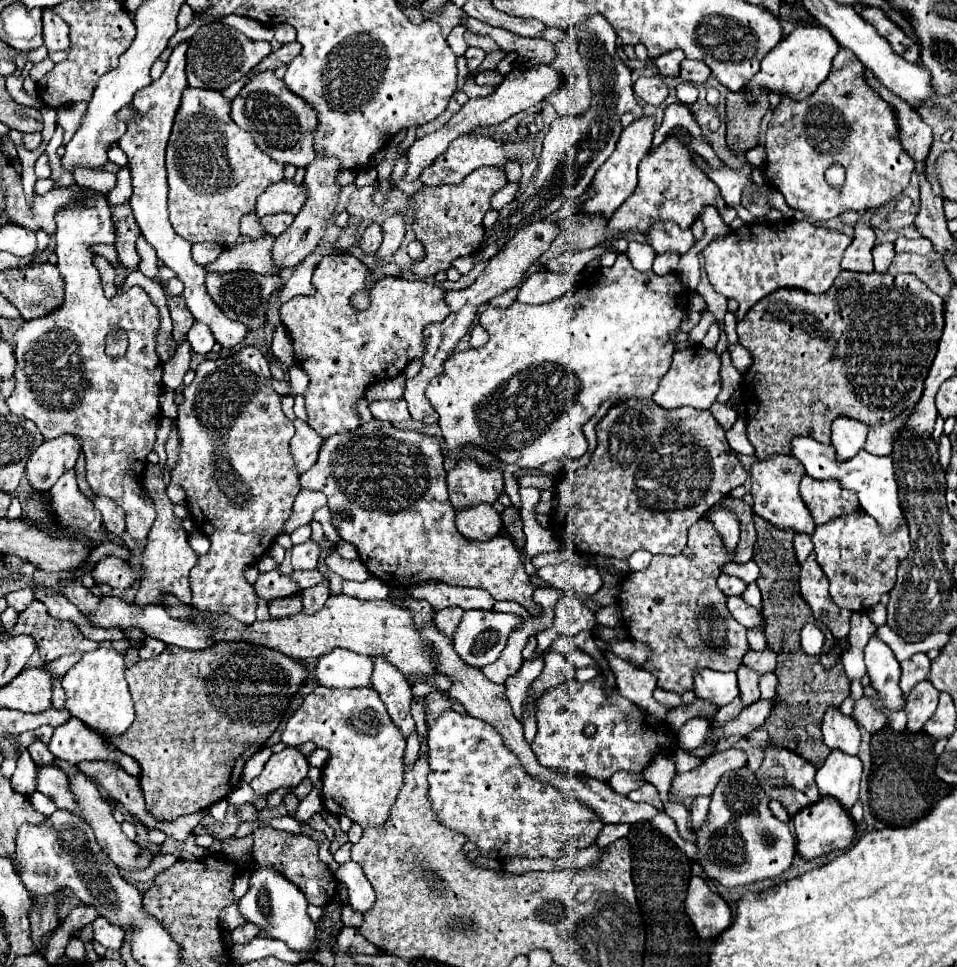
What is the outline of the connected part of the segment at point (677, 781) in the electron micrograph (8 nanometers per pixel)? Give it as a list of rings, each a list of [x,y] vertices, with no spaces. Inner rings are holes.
[[[729,748],[723,750],[711,758],[707,758],[699,768],[675,774],[669,792],[675,798],[687,798],[687,796],[711,796],[715,790],[715,784],[727,770],[737,770],[745,766],[745,752]]]

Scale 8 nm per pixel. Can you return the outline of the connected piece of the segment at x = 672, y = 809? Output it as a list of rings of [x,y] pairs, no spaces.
[[[669,796],[663,798],[663,804],[665,804],[665,814],[675,820],[675,824],[677,824],[677,828],[679,828],[679,834],[681,834],[685,840],[691,840],[691,842],[693,842],[693,840],[695,840],[695,838],[693,838],[693,832],[687,828],[687,820],[689,820],[687,808],[685,808],[683,804],[671,802]]]

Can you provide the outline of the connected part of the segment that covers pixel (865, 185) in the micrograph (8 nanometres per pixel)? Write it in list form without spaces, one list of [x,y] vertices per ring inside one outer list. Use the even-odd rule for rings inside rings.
[[[845,48],[839,50],[839,54],[835,56],[833,60],[833,68],[831,68],[831,74],[827,76],[827,80],[811,94],[807,96],[805,100],[781,100],[781,104],[773,110],[773,116],[771,116],[771,124],[769,124],[769,130],[767,130],[767,142],[765,142],[765,148],[767,148],[767,162],[765,162],[765,176],[767,176],[767,182],[771,188],[777,188],[783,196],[785,196],[785,202],[793,208],[793,210],[799,210],[803,212],[805,216],[809,216],[811,220],[815,222],[827,222],[829,218],[835,218],[839,214],[843,214],[845,210],[869,210],[869,208],[877,208],[877,206],[883,206],[891,200],[895,200],[907,186],[909,186],[909,178],[915,170],[915,164],[913,164],[913,158],[901,148],[901,142],[899,142],[899,132],[897,132],[897,120],[895,120],[895,112],[893,108],[881,100],[867,84],[865,84],[865,78],[863,78],[863,64],[859,62],[859,58],[853,54],[853,52],[847,52]],[[833,164],[841,164],[845,168],[845,182],[841,188],[833,188],[827,180],[825,180],[825,170]]]

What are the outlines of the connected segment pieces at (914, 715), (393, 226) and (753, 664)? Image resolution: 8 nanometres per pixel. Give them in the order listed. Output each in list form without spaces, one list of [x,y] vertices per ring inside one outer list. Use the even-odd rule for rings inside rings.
[[[929,680],[915,684],[915,688],[909,692],[905,702],[905,710],[909,718],[907,730],[919,732],[937,710],[937,700],[939,700],[939,690]]]
[[[393,214],[393,216],[387,216],[383,220],[383,244],[381,248],[377,250],[375,258],[377,260],[387,260],[391,258],[397,248],[401,246],[401,240],[405,236],[405,216],[403,214]]]
[[[765,648],[763,652],[753,652],[753,650],[749,650],[749,652],[745,654],[745,666],[751,668],[751,670],[755,670],[755,672],[759,672],[759,674],[773,672],[773,670],[775,670],[775,664],[777,664],[775,654],[773,654],[769,648]]]

